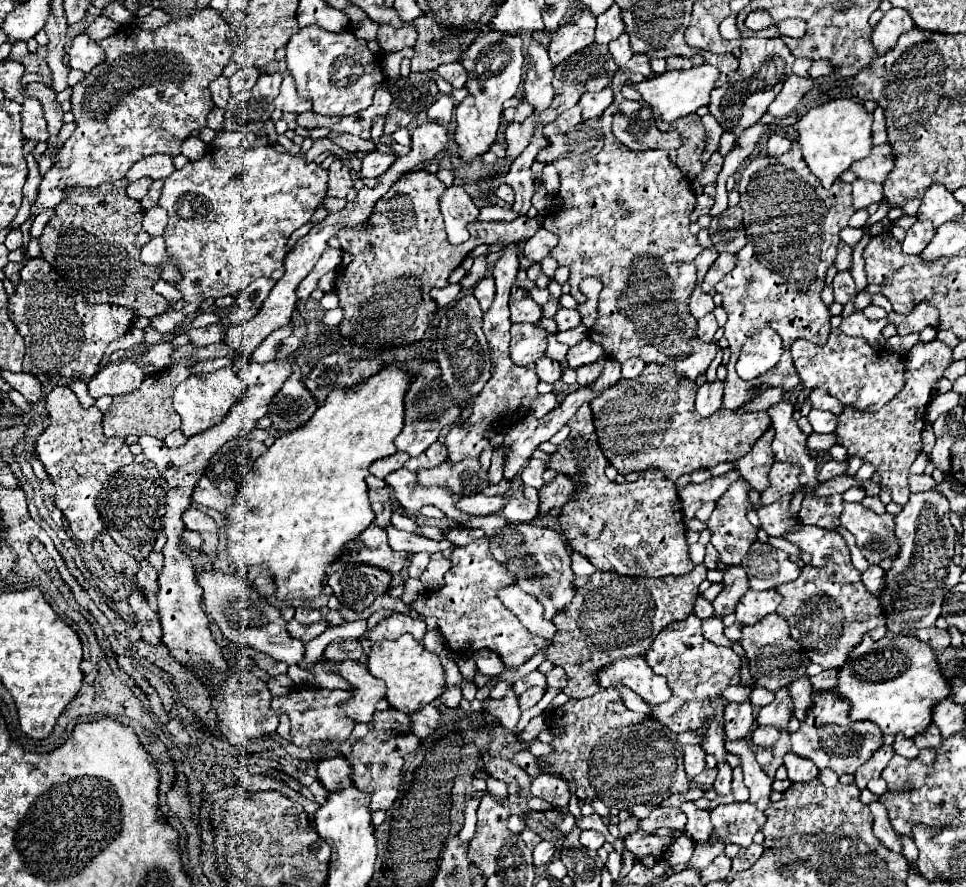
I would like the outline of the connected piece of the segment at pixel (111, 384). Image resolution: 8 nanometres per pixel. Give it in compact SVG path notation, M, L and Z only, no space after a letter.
M123 360L117 364L111 362L103 370L99 370L95 374L95 378L91 378L89 394L93 398L101 398L105 394L109 394L109 396L127 394L127 392L133 392L143 378L145 378L145 374L143 374L141 366L133 360Z

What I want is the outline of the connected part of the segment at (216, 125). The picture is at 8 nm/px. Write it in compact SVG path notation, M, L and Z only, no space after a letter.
M215 106L215 108L209 112L209 118L207 118L207 126L219 132L219 130L223 128L223 112L225 112L223 108L217 108L217 106Z

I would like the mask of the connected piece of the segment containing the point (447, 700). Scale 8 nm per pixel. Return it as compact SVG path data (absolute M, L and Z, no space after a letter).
M445 688L441 694L441 702L447 706L459 706L461 702L461 688Z

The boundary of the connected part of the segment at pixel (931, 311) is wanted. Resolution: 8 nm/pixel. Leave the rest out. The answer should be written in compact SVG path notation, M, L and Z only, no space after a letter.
M927 302L915 304L915 308L909 314L897 314L890 312L887 316L889 324L897 328L899 336L911 334L911 332L921 332L925 326L937 326L937 310L929 306Z

